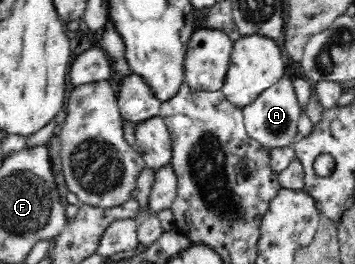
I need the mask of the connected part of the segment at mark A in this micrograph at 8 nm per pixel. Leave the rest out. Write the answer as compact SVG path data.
M283 74L276 84L270 85L250 104L243 106L243 120L250 137L266 145L268 150L277 146L284 146L294 142L298 120L300 120L300 99L298 98L292 78Z

